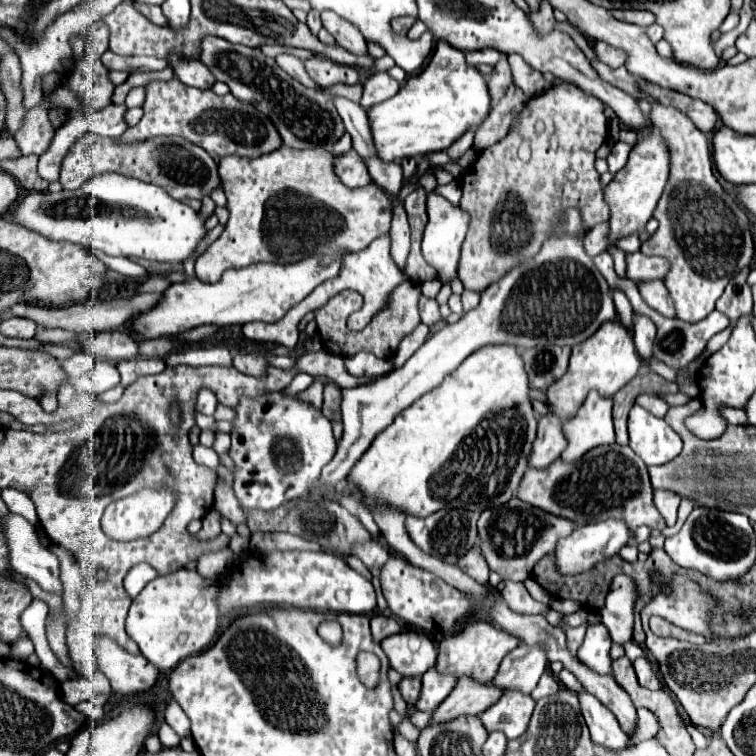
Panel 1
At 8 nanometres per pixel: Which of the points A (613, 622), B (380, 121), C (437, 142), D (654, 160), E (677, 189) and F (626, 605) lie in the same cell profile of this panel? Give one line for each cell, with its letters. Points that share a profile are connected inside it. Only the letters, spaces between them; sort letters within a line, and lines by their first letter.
A F
B C
D
E

